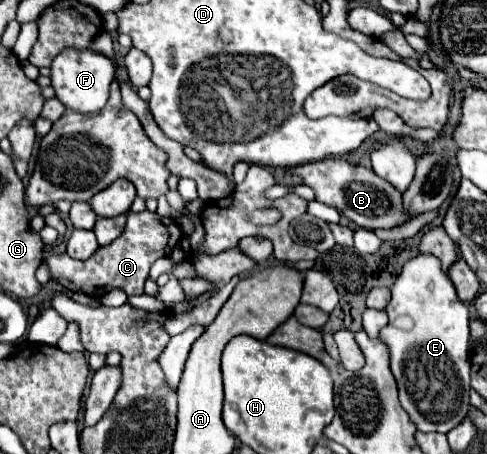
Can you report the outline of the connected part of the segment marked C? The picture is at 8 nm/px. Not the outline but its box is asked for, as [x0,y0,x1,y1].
[46,211,182,297]

